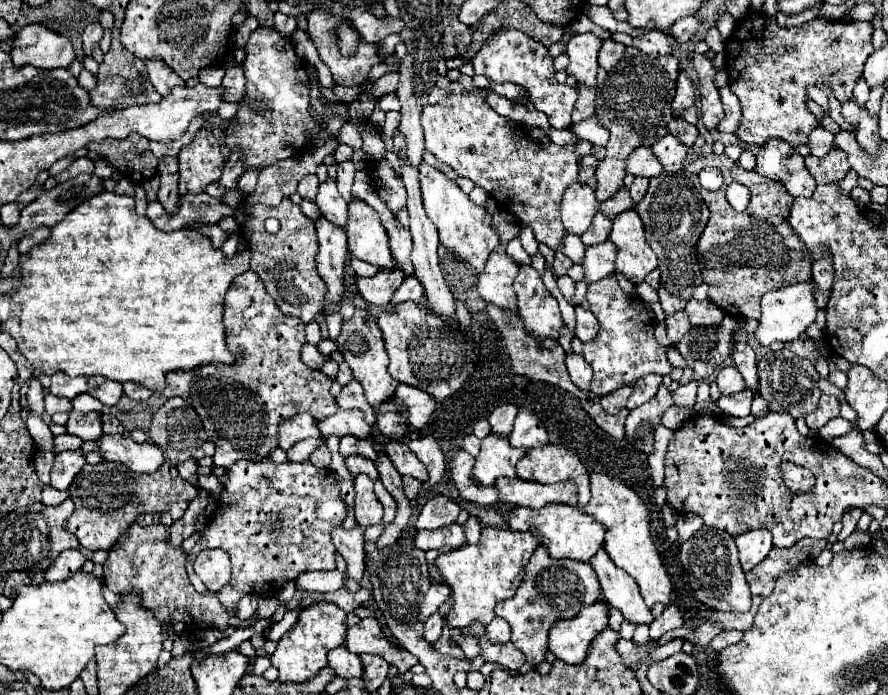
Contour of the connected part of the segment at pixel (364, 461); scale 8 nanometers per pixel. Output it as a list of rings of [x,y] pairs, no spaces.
[[[353,456],[353,458],[345,458],[345,464],[347,464],[347,468],[349,468],[349,472],[351,472],[351,476],[357,476],[357,474],[367,474],[371,480],[377,480],[377,476],[379,476],[379,472],[377,472],[377,468],[375,468],[375,464],[369,460],[369,458],[365,458],[365,456]]]

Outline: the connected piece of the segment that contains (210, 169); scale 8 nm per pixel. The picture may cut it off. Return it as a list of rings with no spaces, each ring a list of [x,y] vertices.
[[[201,128],[193,142],[179,152],[179,194],[199,194],[217,182],[223,170],[223,154],[213,132]]]

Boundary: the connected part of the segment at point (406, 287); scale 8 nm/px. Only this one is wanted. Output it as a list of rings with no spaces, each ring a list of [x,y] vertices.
[[[409,276],[409,278],[405,278],[405,282],[397,288],[397,292],[393,294],[391,304],[395,306],[397,302],[403,302],[403,300],[419,302],[421,298],[423,298],[423,286],[421,286],[421,282],[417,282],[415,276]]]

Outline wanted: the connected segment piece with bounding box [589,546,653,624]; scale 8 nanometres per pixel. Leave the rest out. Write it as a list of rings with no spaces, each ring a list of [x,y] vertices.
[[[603,546],[589,560],[589,564],[595,570],[595,574],[599,576],[603,596],[611,606],[621,610],[623,616],[627,620],[631,620],[633,624],[637,624],[637,622],[649,624],[653,620],[651,610],[645,606],[635,580],[625,570],[613,566],[613,560],[607,556]]]

